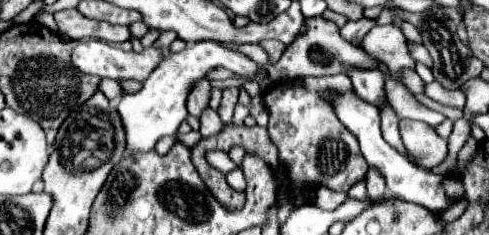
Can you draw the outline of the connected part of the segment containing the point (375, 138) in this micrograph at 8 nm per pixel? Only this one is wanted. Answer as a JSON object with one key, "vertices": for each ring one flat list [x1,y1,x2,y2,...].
{"vertices":[[325,92,323,98,327,98,327,102,333,106,341,124,359,140,361,152,363,152,367,164,371,168,375,168,385,178,385,184,387,184,387,188,393,196,403,198,403,200,413,202,413,204,419,204,419,206,425,206,429,210,441,210,441,208,445,210,447,206,451,206,451,202,447,202,447,198,443,194,443,188,441,188,443,176,437,176,429,170,419,170,415,164,411,164,403,154,399,154,395,148,391,148,383,140,381,130,379,130,379,110,373,104,361,100,353,92,345,92,345,94]]}

